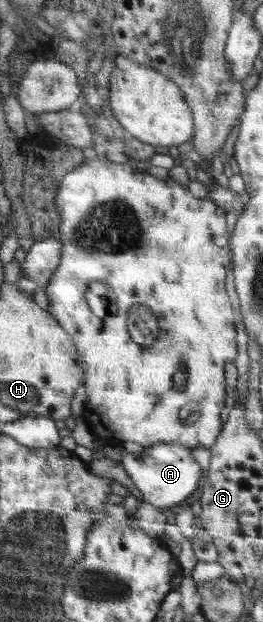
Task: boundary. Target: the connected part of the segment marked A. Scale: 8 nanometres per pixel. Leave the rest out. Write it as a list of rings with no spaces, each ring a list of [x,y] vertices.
[[[155,444],[144,448],[140,457],[123,451],[122,461],[128,477],[134,481],[142,499],[156,507],[172,507],[186,501],[202,477],[200,462],[193,457],[193,447],[179,444]]]

